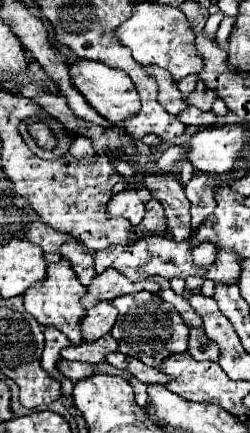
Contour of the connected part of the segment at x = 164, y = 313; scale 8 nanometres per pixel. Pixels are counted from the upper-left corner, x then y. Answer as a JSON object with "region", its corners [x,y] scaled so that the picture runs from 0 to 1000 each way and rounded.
{"region":[[[540,674],[524,684],[476,684],[452,693],[452,707],[476,716],[476,739],[444,762],[444,776],[476,794],[476,813],[564,831],[588,845],[628,850],[636,836],[700,813],[748,813],[756,762],[732,734],[700,721],[684,702],[644,693],[604,674]]]}

